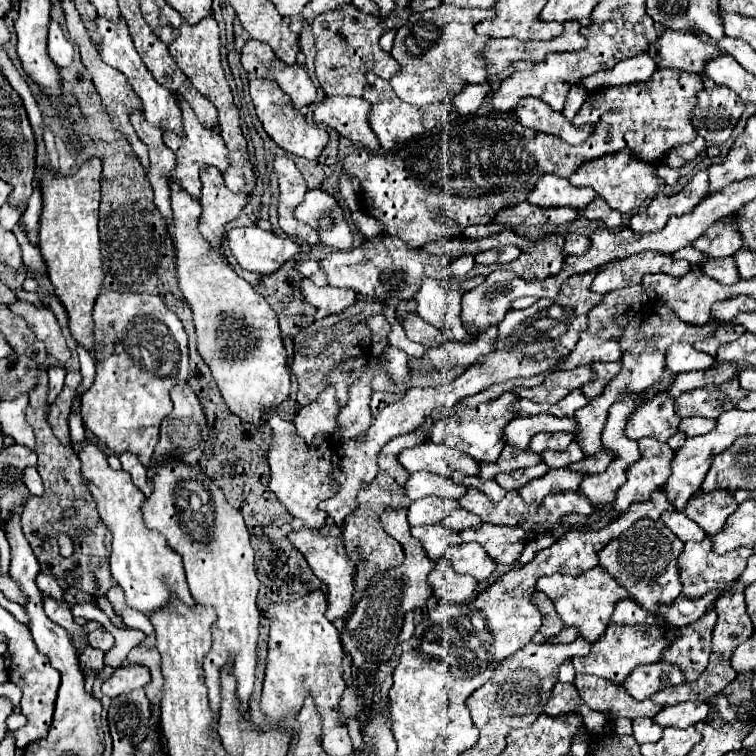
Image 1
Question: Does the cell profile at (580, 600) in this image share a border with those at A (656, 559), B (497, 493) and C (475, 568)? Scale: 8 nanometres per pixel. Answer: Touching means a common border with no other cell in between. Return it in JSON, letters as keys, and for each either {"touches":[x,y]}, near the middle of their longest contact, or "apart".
{"A":{"touches":[614,579]},"B":"apart","C":"apart"}

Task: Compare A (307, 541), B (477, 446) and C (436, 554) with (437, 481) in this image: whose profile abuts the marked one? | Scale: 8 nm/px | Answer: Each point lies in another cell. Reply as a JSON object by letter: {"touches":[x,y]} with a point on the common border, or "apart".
{"A":"apart","B":"apart","C":"apart"}

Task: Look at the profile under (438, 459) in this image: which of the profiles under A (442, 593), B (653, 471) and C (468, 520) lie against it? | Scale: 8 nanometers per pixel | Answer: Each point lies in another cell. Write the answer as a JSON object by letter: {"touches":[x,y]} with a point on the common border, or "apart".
{"A":"apart","B":"apart","C":"apart"}

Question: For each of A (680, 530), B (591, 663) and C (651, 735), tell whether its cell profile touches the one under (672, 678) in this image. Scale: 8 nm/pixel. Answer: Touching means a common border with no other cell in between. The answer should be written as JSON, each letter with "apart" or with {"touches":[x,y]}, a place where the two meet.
{"A":"apart","B":{"touches":[639,665]},"C":"apart"}

